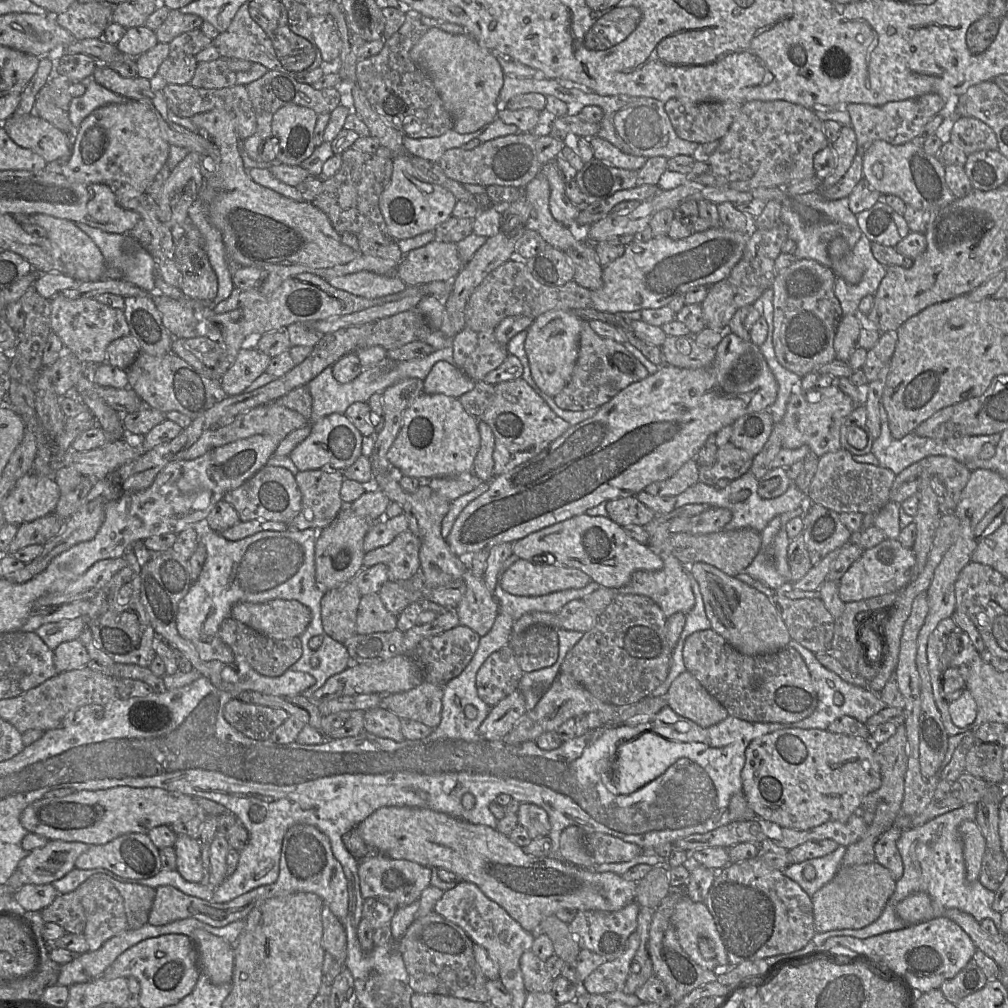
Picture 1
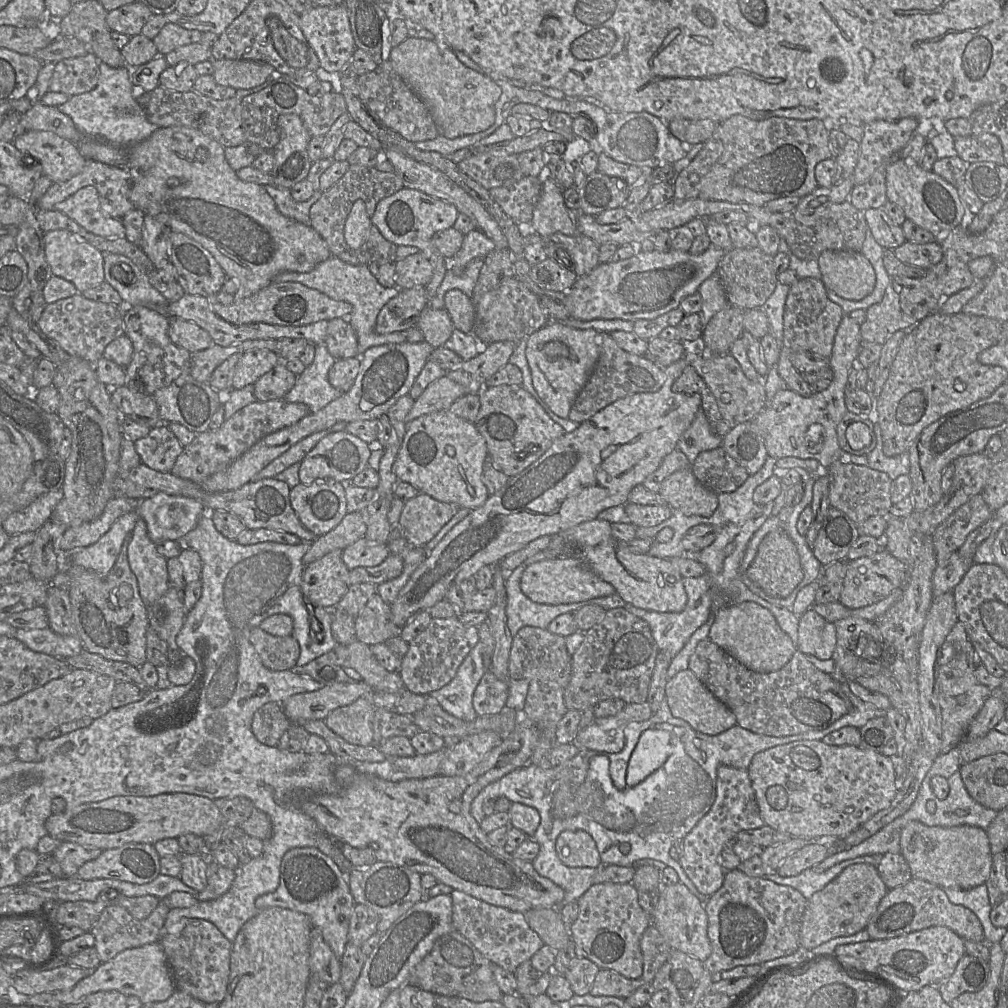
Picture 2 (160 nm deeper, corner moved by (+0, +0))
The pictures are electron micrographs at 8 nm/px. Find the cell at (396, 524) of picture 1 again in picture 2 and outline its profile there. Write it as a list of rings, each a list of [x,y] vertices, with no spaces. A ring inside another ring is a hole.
[[[360,538],[343,550],[342,560],[349,570],[373,567],[382,563],[390,554],[388,545]]]

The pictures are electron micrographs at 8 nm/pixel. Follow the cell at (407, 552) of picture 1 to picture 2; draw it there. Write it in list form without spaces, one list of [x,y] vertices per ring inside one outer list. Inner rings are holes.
[[[389,554],[379,565],[373,567],[357,567],[350,570],[349,586],[360,583],[372,583],[378,586],[401,575],[403,560],[396,554]]]

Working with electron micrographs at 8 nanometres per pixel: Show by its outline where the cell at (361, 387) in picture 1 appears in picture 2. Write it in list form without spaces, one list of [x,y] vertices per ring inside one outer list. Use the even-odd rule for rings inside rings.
[[[317,344],[315,348],[313,363],[298,375],[295,385],[284,397],[288,402],[306,404],[311,413],[323,409],[344,393],[328,381],[329,370],[336,359],[328,352],[325,344]]]

